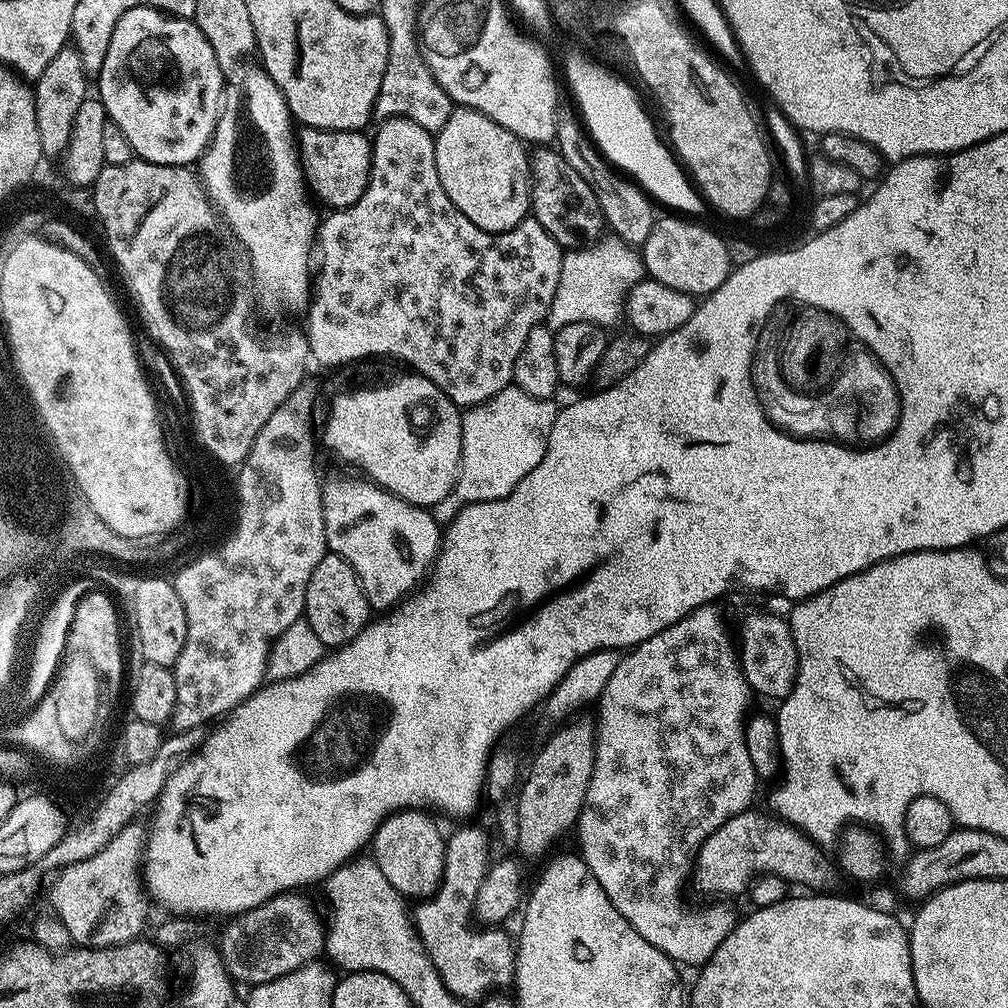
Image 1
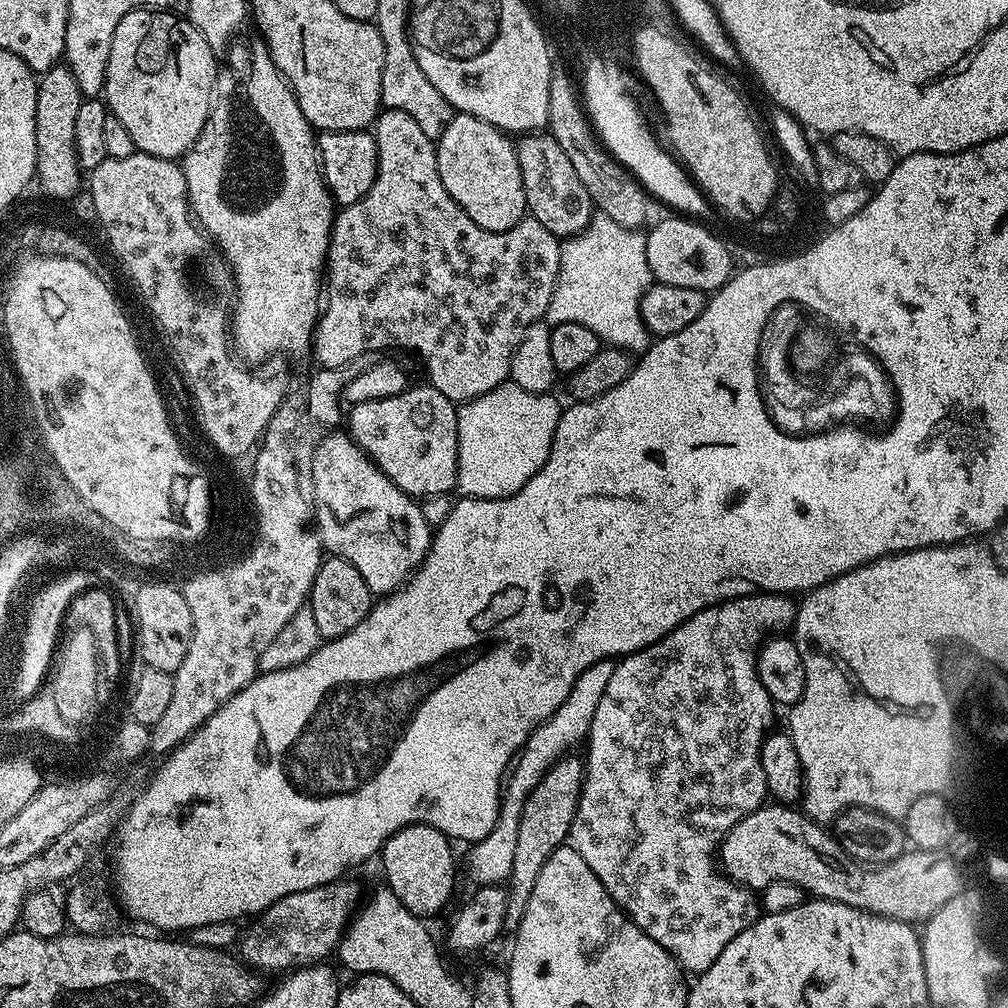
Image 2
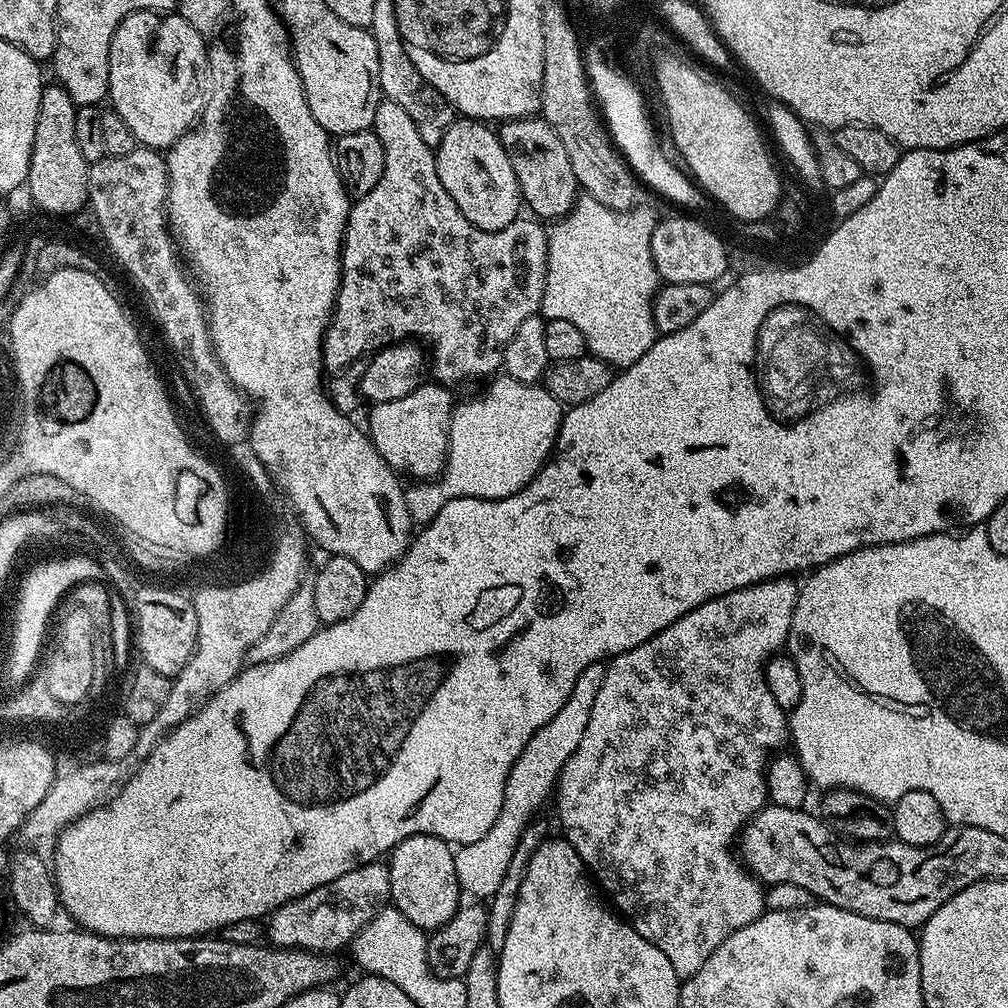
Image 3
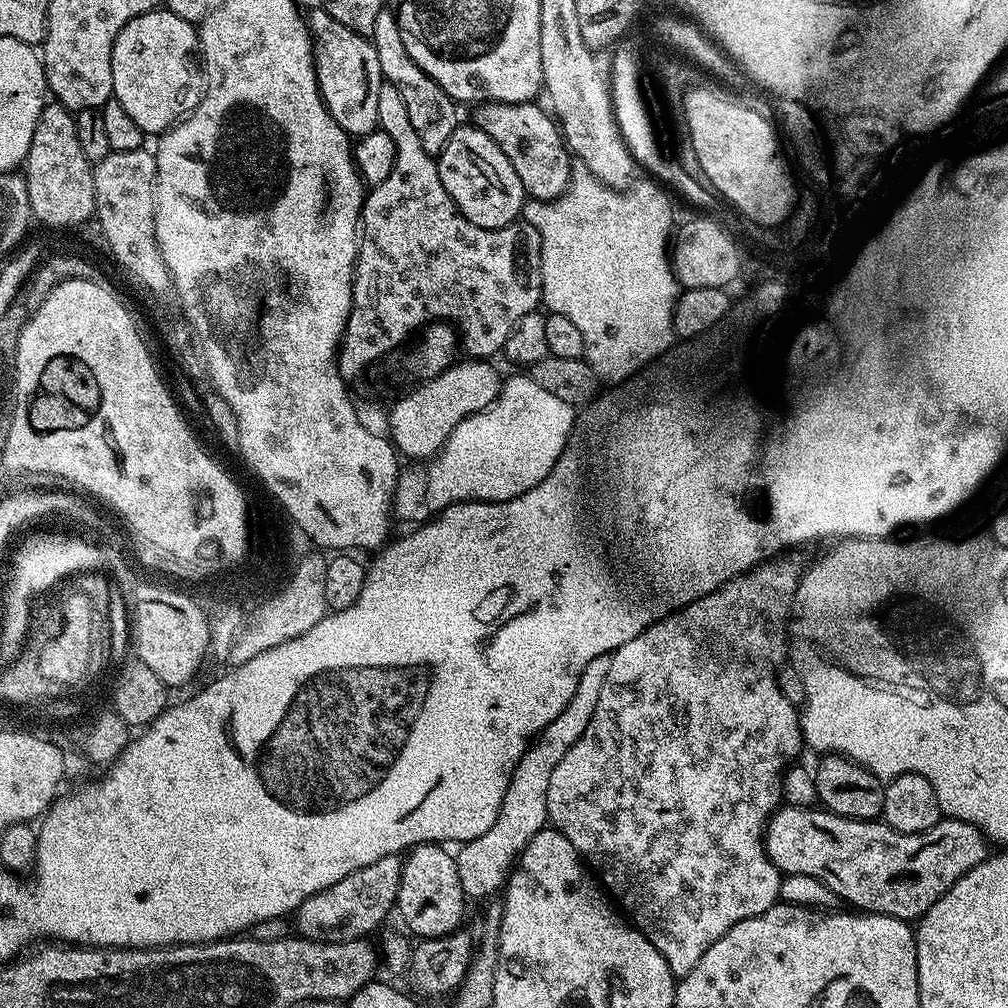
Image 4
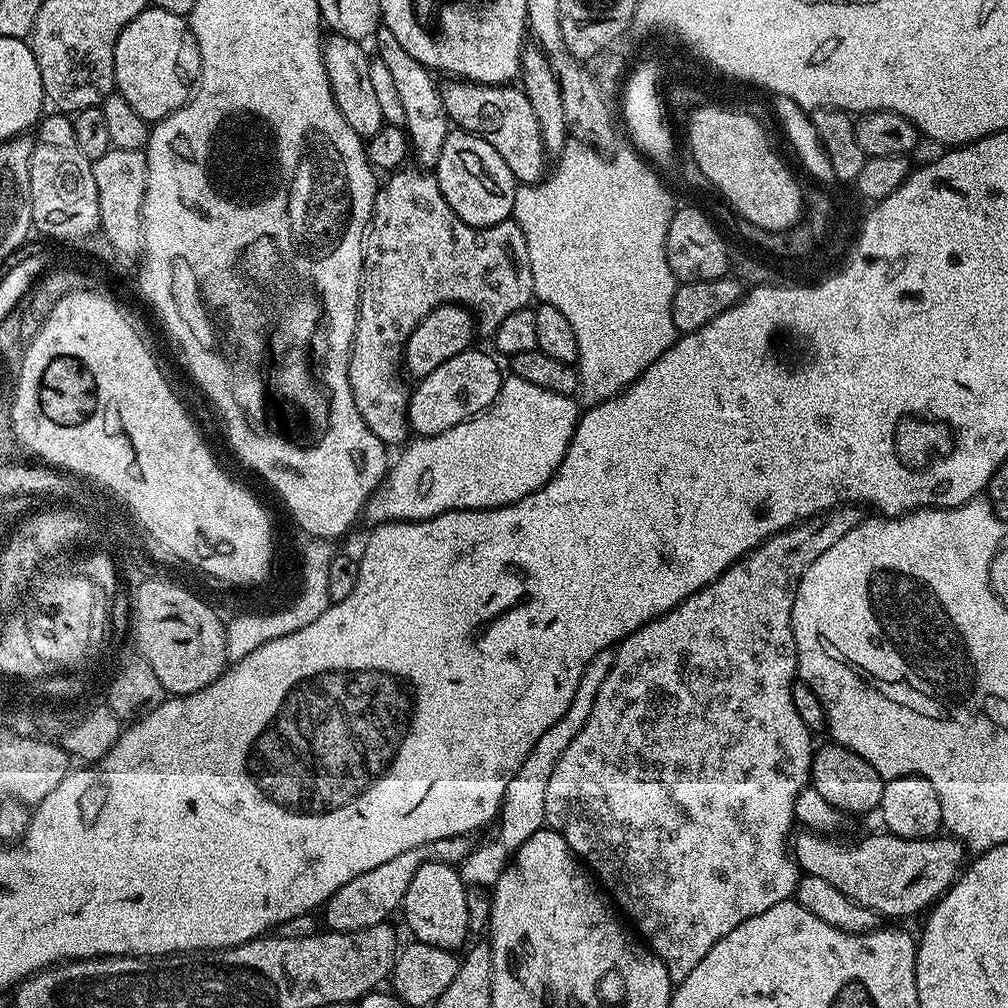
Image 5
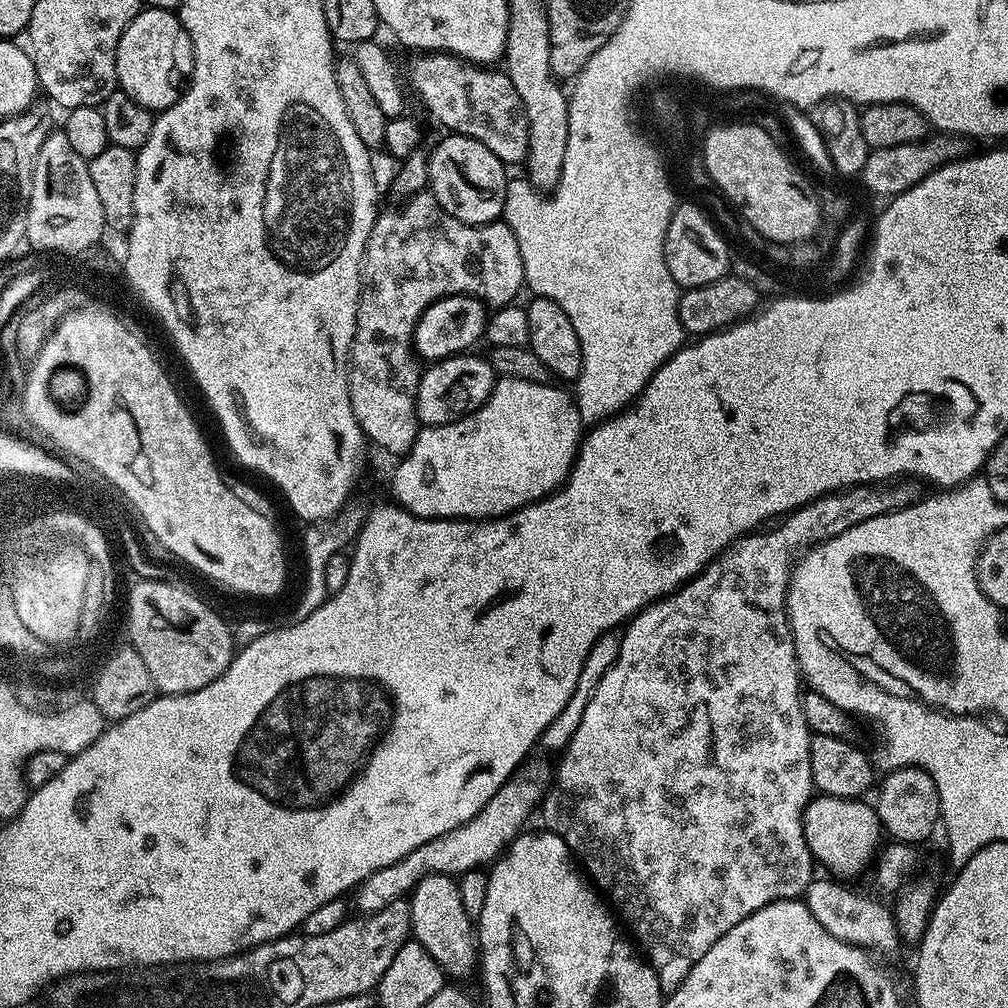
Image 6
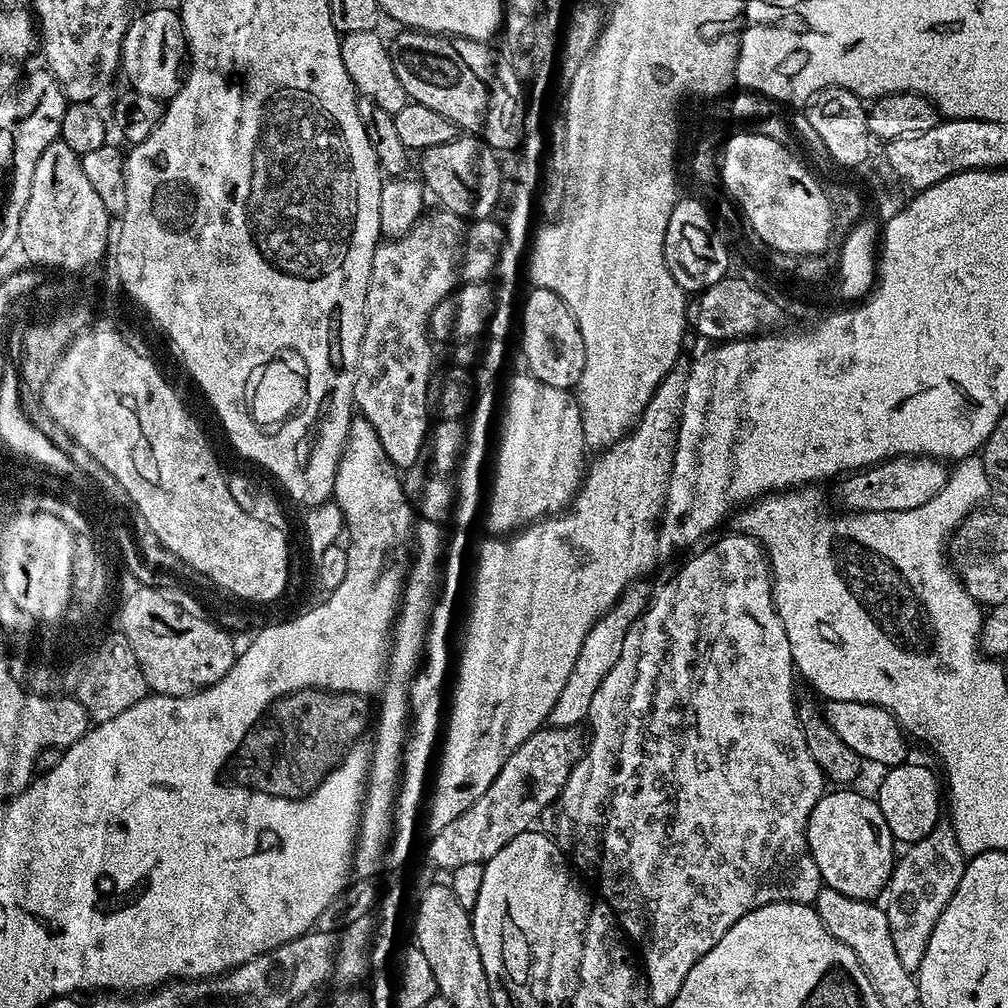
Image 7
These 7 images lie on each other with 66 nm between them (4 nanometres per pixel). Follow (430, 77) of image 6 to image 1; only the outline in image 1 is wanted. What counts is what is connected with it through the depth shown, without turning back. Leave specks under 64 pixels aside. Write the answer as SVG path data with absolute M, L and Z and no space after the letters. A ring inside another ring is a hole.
M540 146L531 153L532 203L531 215L544 227L546 234L560 244L561 249L575 250L591 246L605 235L604 214L593 190L552 146Z

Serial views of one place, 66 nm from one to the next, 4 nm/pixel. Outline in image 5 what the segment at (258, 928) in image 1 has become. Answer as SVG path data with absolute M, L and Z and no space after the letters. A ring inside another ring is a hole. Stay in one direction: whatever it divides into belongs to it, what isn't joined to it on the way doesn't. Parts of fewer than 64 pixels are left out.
M451 836L445 840L435 840L433 844L423 844L414 850L402 850L402 854L390 858L390 862L382 862L382 866L374 866L374 870L358 874L358 878L346 882L346 886L339 888L335 896L331 896L327 904L323 905L323 927L334 932L357 932L391 921L392 912L401 911L406 898L406 886L410 886L410 878L414 878L418 866L431 860L458 866L474 847L473 841L470 841L468 836Z

